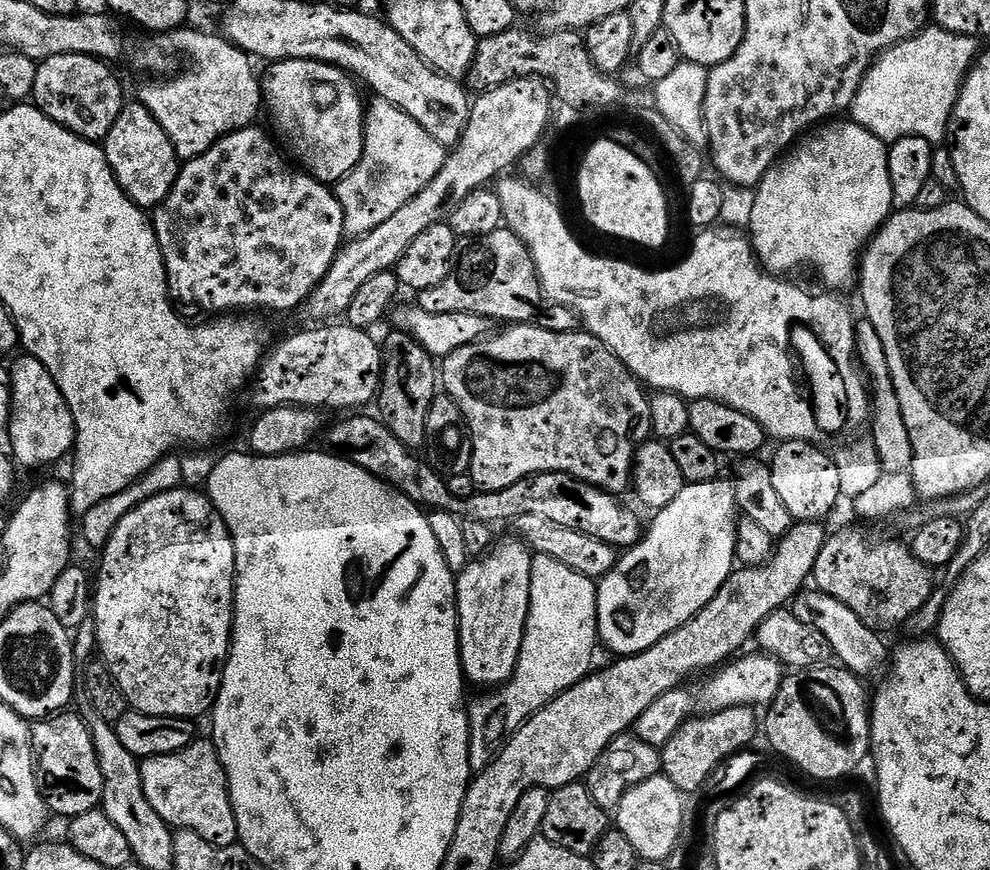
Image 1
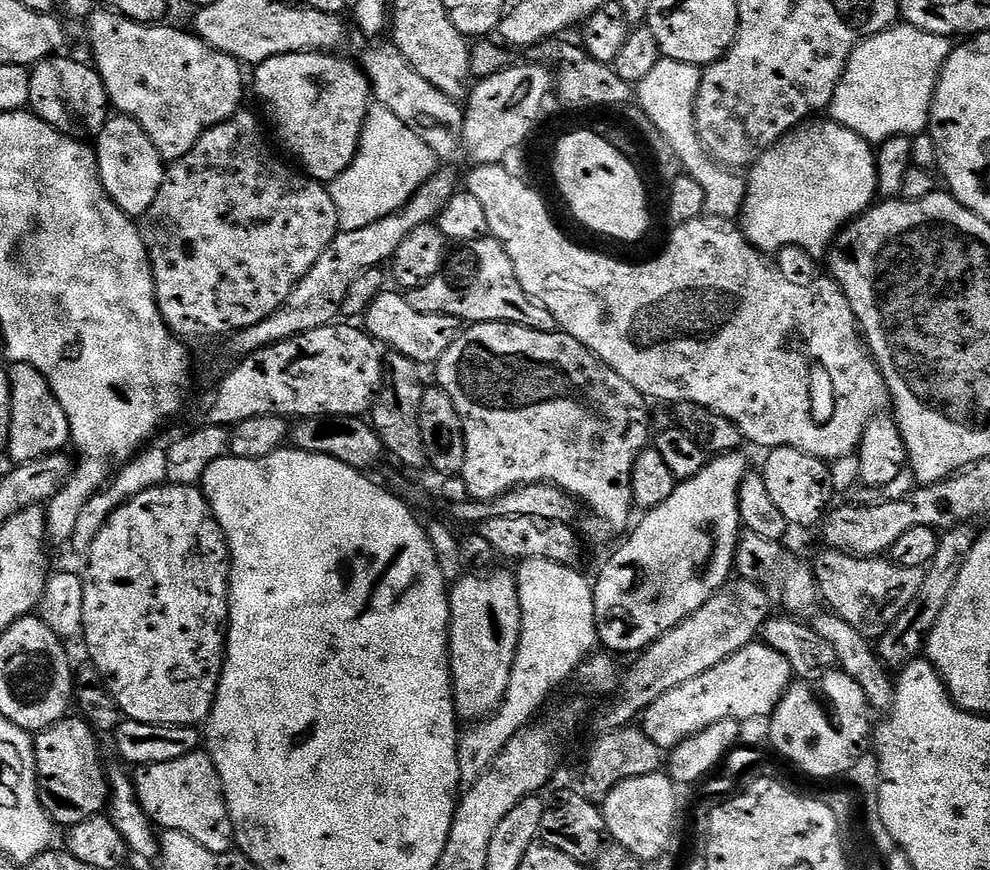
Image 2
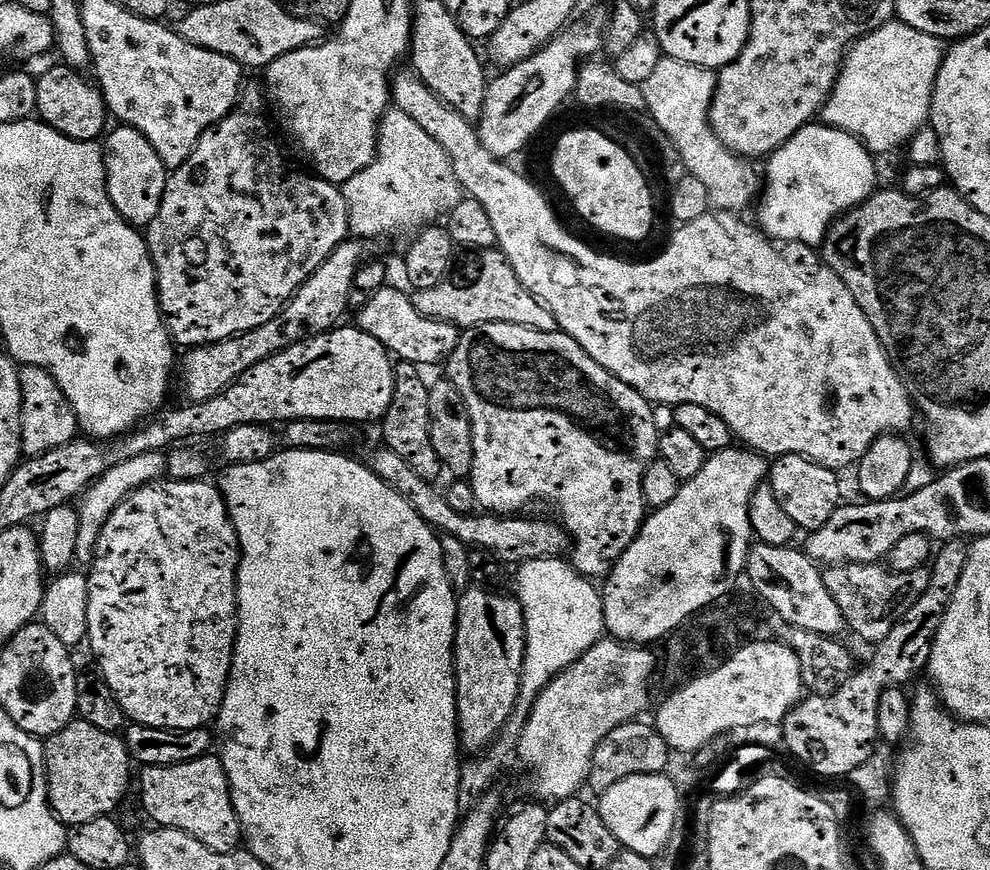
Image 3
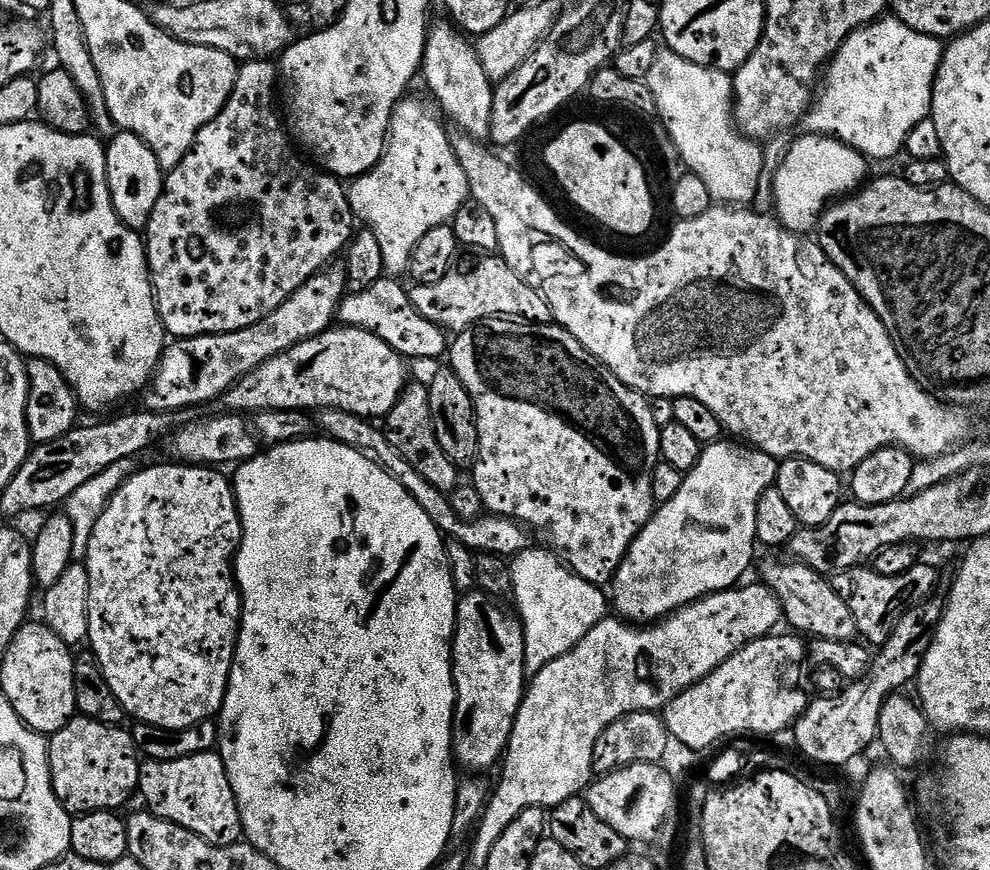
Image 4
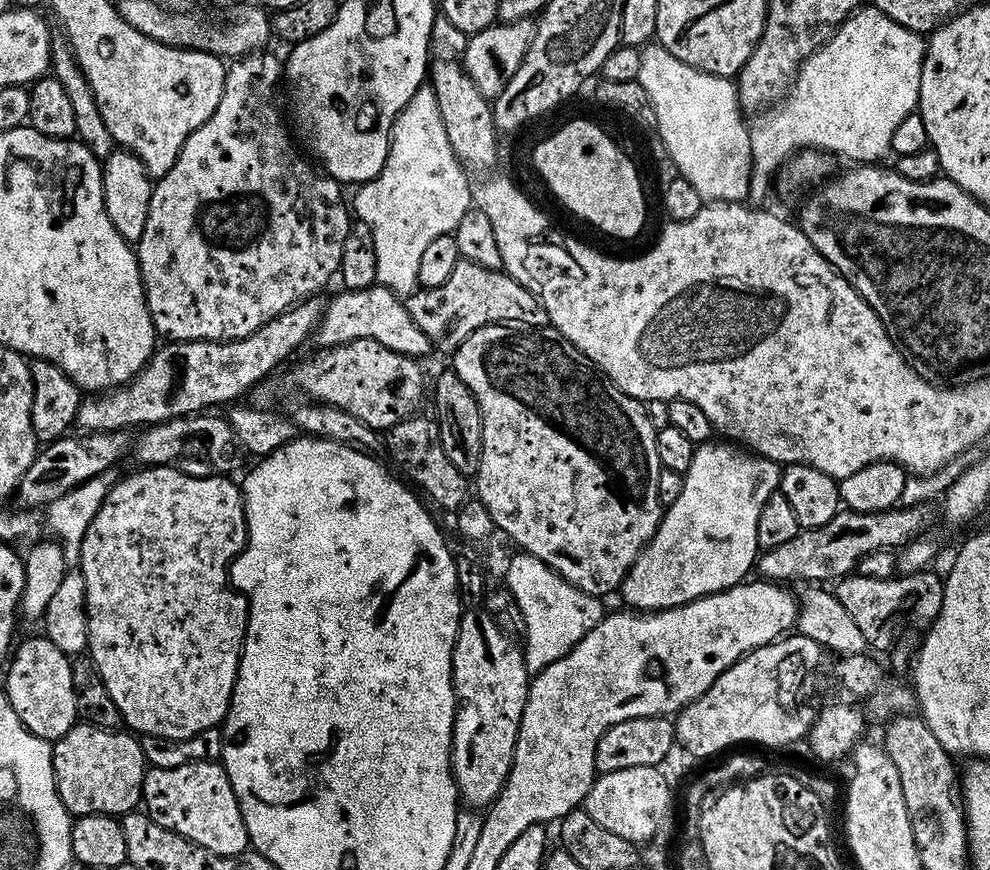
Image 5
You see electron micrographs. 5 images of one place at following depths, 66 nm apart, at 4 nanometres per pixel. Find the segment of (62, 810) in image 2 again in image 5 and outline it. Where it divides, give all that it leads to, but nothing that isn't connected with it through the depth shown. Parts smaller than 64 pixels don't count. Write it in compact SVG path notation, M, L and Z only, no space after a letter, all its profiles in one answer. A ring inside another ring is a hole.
M80 722L70 730L70 734L55 741L52 761L60 797L73 817L123 818L141 807L146 761L143 743L135 735Z

